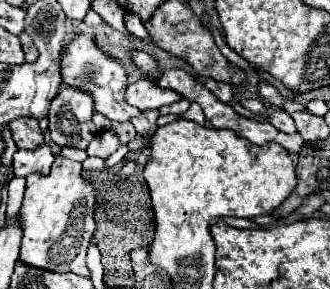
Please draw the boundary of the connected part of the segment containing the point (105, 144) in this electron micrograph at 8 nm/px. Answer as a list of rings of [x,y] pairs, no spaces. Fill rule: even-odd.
[[[106,130],[106,132],[98,132],[92,142],[88,144],[86,152],[88,156],[110,156],[116,152],[116,148],[120,146],[120,140],[116,136],[114,130]]]

